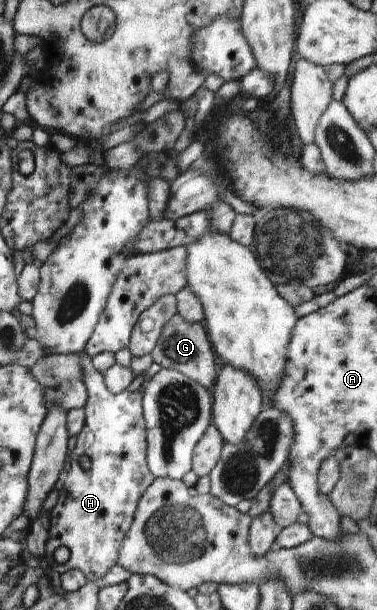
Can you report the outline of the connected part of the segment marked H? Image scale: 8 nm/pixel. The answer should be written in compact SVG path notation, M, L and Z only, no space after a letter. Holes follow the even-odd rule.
M77 353L80 358L80 376L87 389L87 400L82 406L84 421L82 431L77 434L75 448L71 451L69 474L66 473L60 484L59 496L56 504L50 510L50 526L46 553L42 561L55 572L62 575L69 569L81 570L88 582L97 583L103 587L102 578L115 566L119 560L120 548L128 530L132 526L137 505L140 498L147 492L149 485L156 480L148 467L147 459L147 430L143 414L143 394L138 391L130 392L125 389L123 393L114 395L104 382L104 375L93 367L91 357L87 354ZM65 546L69 549L70 559L59 564L53 559L53 552Z

